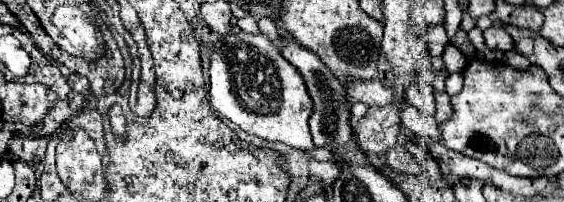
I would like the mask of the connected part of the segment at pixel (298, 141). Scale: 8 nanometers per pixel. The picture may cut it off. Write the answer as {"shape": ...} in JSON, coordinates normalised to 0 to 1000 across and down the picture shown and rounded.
{"shape":[[[401,168],[372,267],[372,515],[433,653],[475,703],[504,703],[532,743],[557,743],[546,644],[553,485],[532,356],[496,267],[482,198],[457,168]]]}

